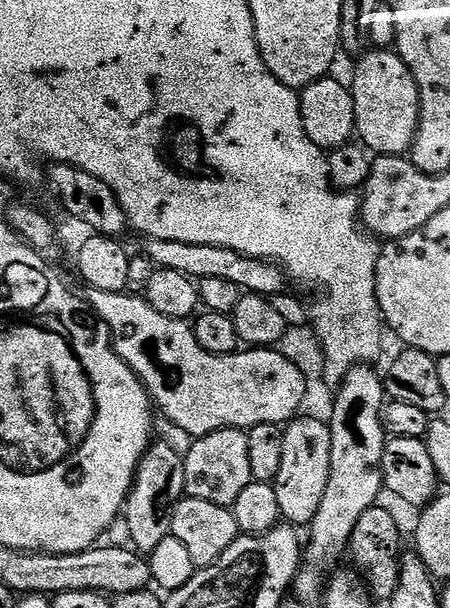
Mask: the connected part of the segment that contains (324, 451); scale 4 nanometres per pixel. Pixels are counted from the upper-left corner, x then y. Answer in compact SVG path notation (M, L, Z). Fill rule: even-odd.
M300 415L298 418L290 421L290 423L288 423L286 427L283 428L283 445L281 446L281 470L277 470L277 478L274 482L280 517L282 517L282 519L291 526L300 526L299 524L303 524L303 526L310 526L310 524L313 522L313 518L317 514L317 509L319 509L321 506L321 498L325 498L325 486L329 486L329 470L333 466L333 457L331 455L330 427L328 427L328 425L324 423L324 421L322 424L321 421L314 420L314 418L311 416L302 416L303 415Z

